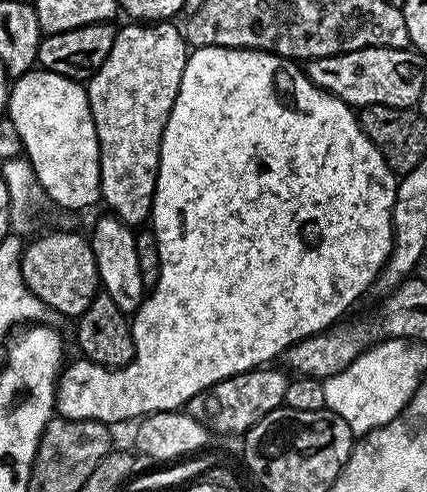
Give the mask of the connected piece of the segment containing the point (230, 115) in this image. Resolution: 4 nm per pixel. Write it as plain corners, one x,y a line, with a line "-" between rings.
197,48
189,51
186,70
182,70
182,82
178,86
178,98
174,98
174,110
170,110
170,118
166,122
166,130
162,134
160,143
160,169
156,179
156,192
152,195
152,214
150,217
150,231
156,235
158,242
158,254
160,255
160,277
153,288
145,295
140,309
131,317
132,337
136,353
130,363
122,368
107,368
104,364
95,364
92,360
76,358
72,365
69,363
66,370
61,371
60,378
56,382
56,412
59,415
70,418
71,420
97,420
109,426
115,426
119,422
120,416
136,416
143,418
151,416
153,412
175,412
183,409
194,394
230,378
234,374
242,374
250,371
251,368
262,368
273,363
275,358
283,357
284,352
291,344
304,340
307,336
317,336
318,333
326,328
333,327
341,319
340,316
356,299
367,293
374,278
382,270
382,266
388,261
388,255
392,249
392,207
396,197
396,186
398,183
397,173
392,171
392,167
384,161
384,156
366,138
366,134
360,128
360,121
357,113
348,105
343,104
336,96
330,95
326,90
316,88
310,82
307,71
298,66
297,61
286,57
277,56
275,52
265,52
259,48

